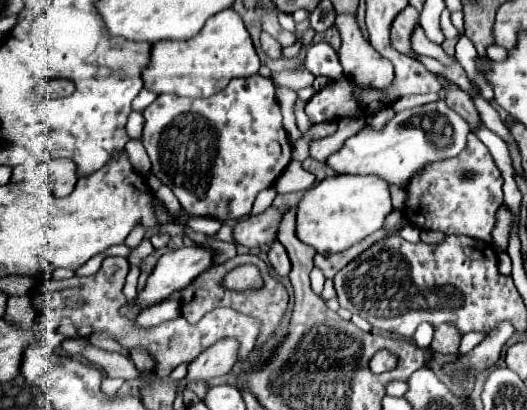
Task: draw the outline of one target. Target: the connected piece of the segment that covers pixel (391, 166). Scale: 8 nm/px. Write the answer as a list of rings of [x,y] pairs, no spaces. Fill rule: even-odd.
[[[437,100],[433,104],[427,106],[419,106],[413,110],[403,110],[399,112],[383,130],[375,132],[369,126],[365,126],[357,136],[349,138],[345,142],[345,146],[331,154],[327,158],[327,164],[337,172],[337,174],[377,174],[381,178],[385,178],[391,184],[397,184],[399,190],[403,190],[403,186],[407,184],[407,180],[425,166],[425,162],[431,160],[447,160],[449,156],[455,156],[465,148],[467,144],[467,134],[469,134],[469,124],[451,108],[447,108],[445,102]],[[425,114],[443,114],[447,124],[451,126],[451,136],[447,136],[443,142],[437,142],[437,138],[433,140],[431,132],[425,132],[419,126],[413,126],[413,118],[421,118]]]

